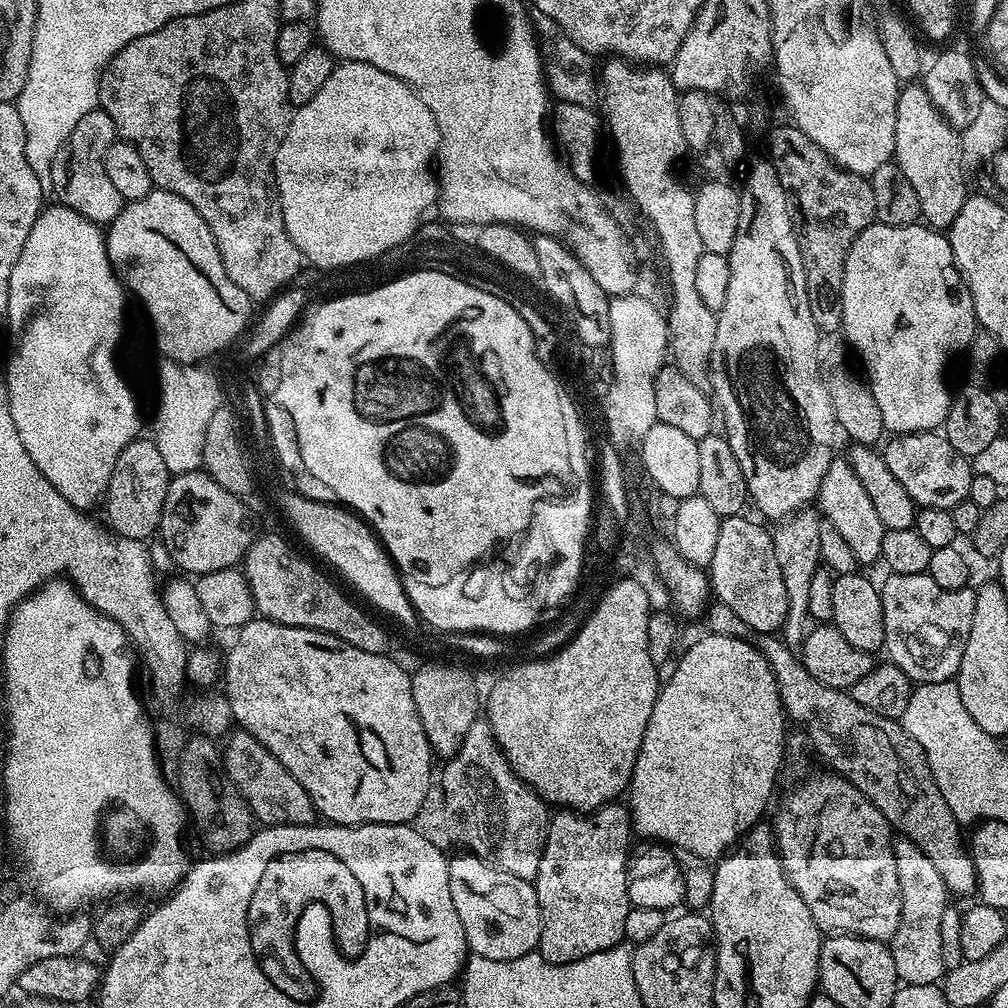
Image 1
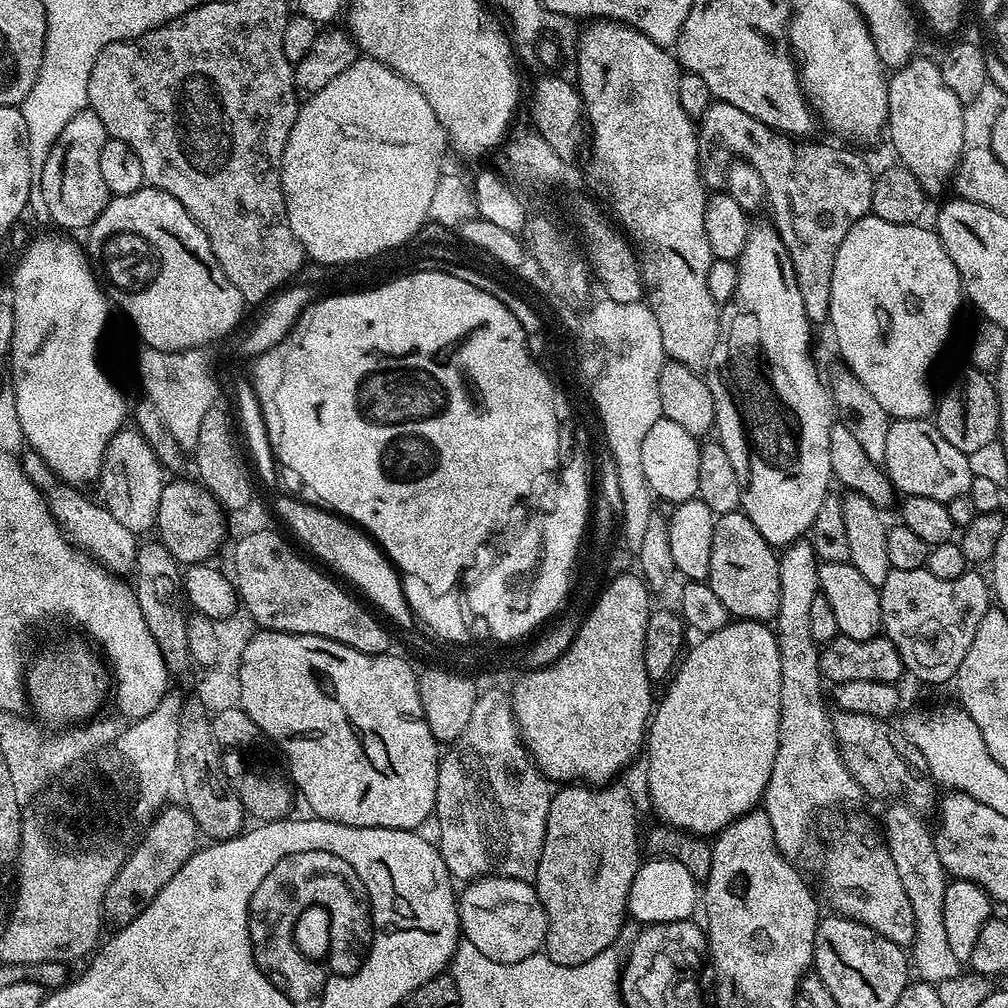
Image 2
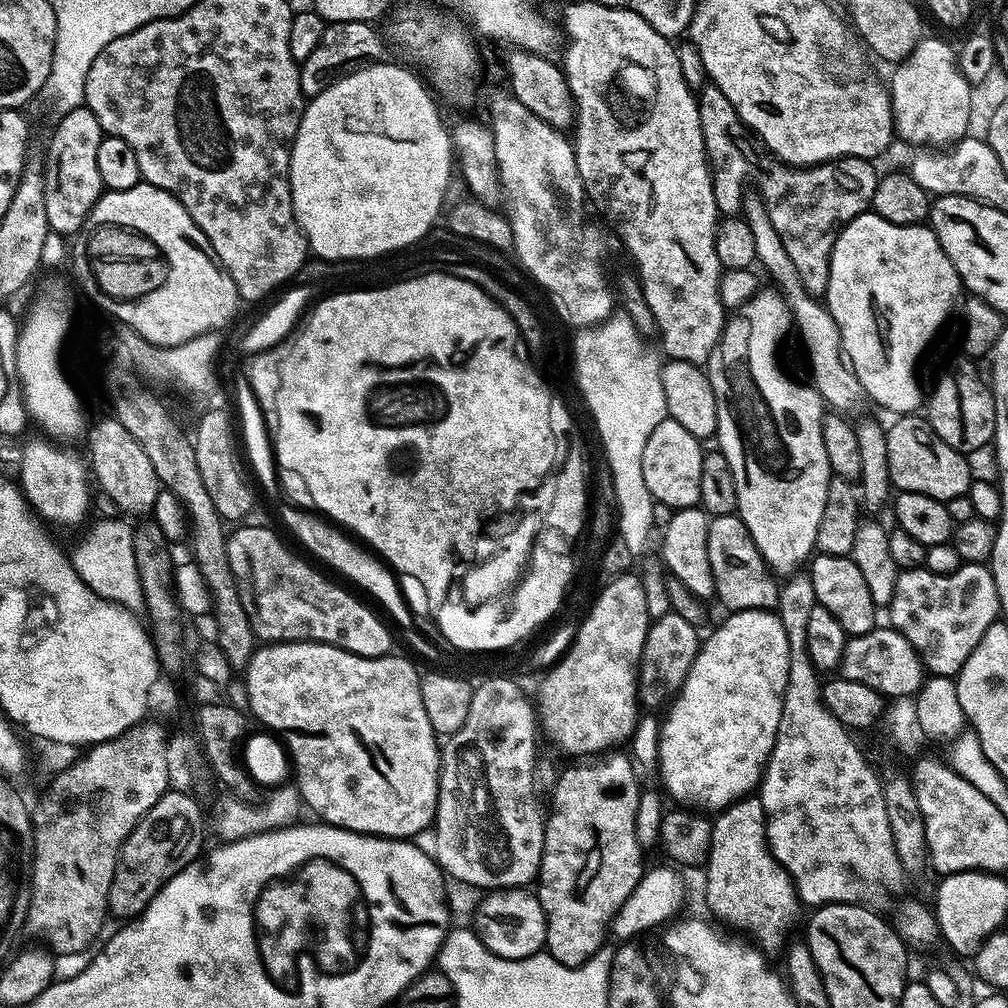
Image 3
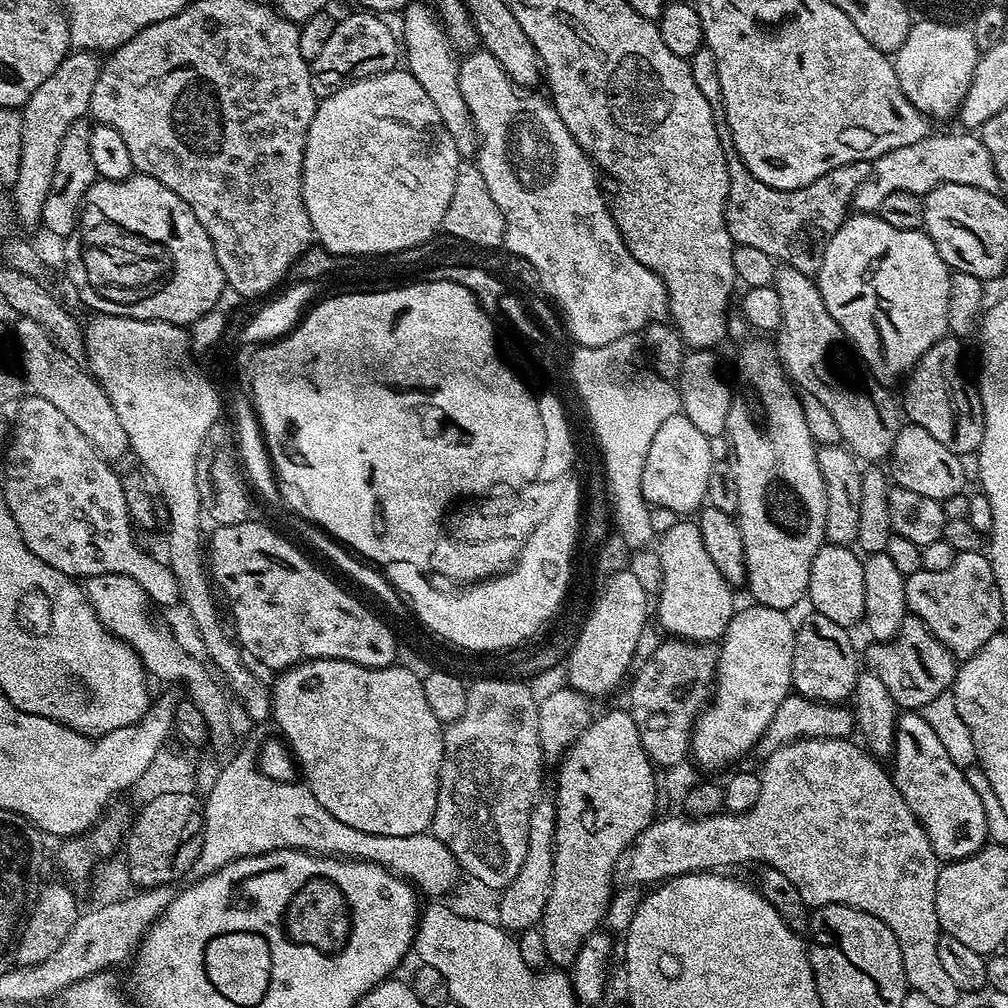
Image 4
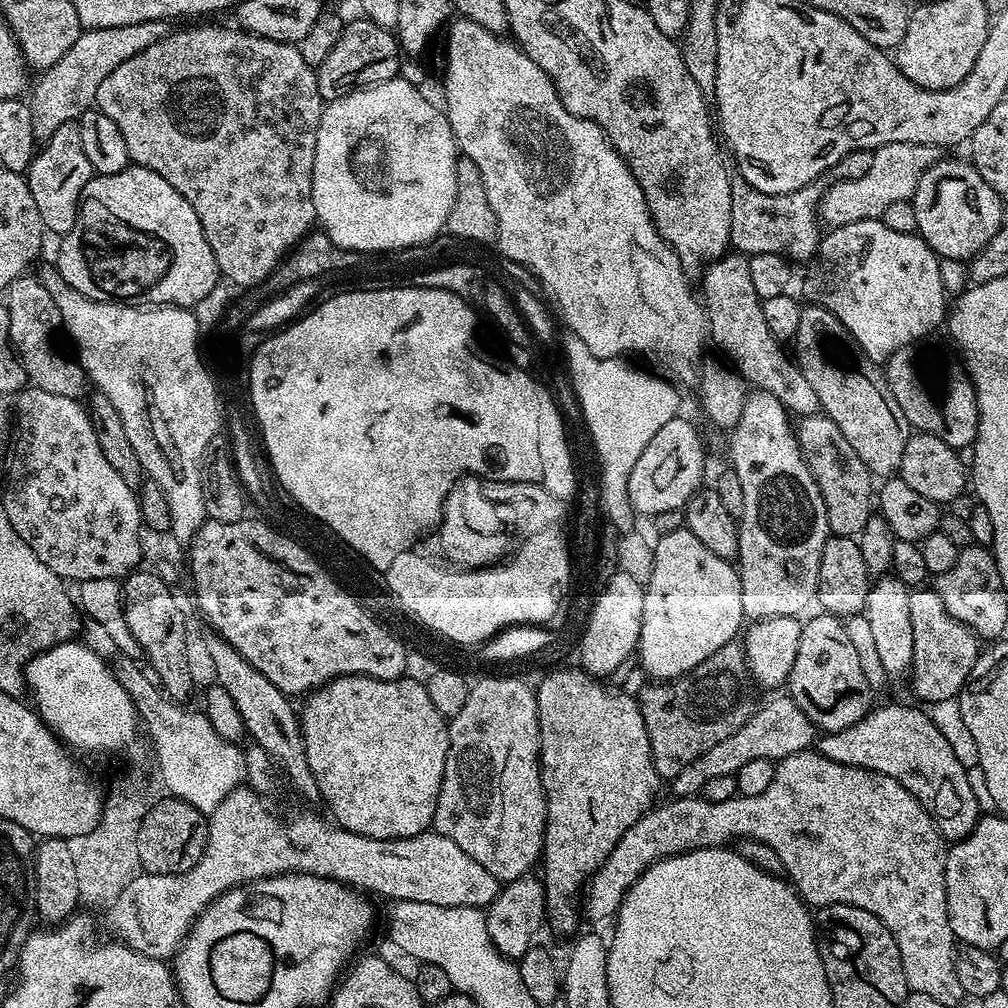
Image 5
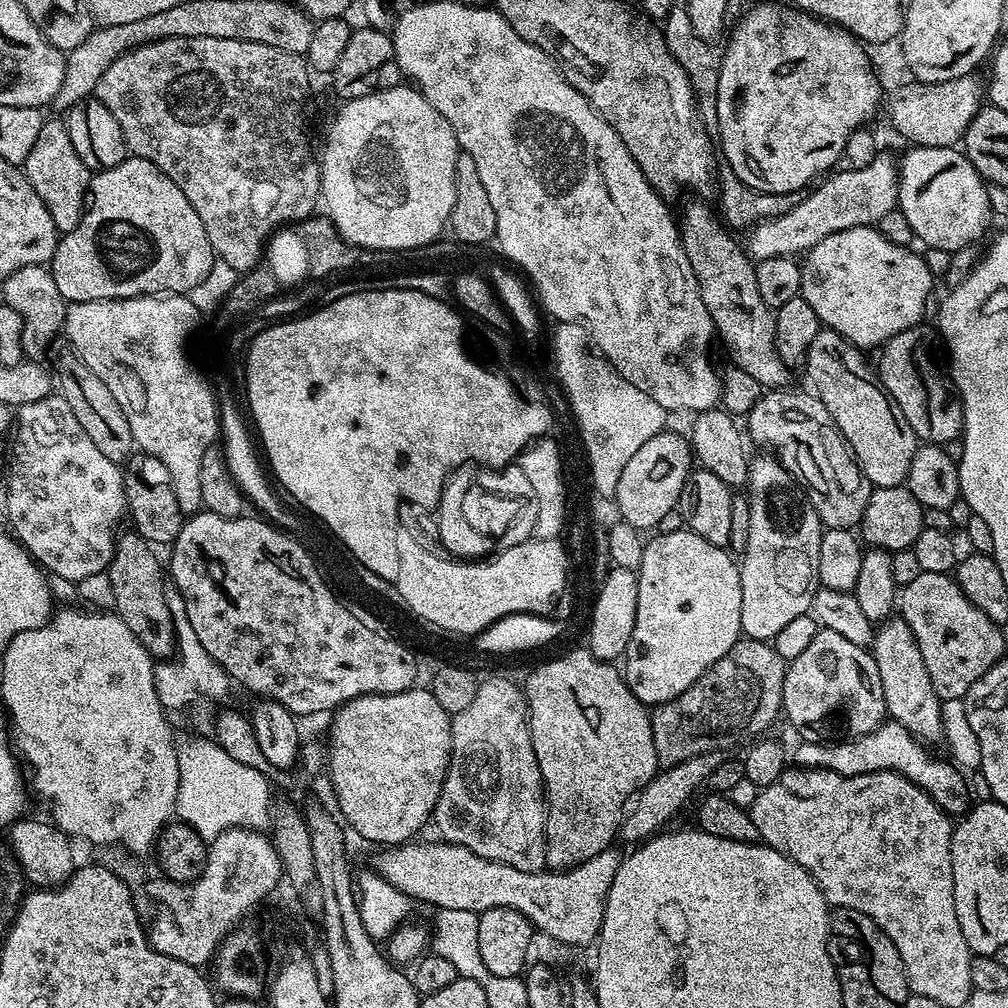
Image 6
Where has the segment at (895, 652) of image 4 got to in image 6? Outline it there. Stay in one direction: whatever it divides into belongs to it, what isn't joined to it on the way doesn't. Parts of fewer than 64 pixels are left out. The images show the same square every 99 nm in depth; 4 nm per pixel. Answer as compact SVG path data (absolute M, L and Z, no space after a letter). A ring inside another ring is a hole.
M947 572L921 574L914 578L911 587L928 588L928 597L920 596L909 602L906 619L918 642L918 650L922 650L922 662L930 670L930 682L934 682L941 701L962 698L990 666L1006 655L1001 625L986 618Z

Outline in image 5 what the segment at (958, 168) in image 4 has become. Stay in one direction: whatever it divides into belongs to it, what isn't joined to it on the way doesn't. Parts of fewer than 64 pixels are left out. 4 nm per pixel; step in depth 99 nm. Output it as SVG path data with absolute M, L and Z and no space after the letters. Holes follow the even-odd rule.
M914 142L884 144L872 152L870 170L866 170L862 178L840 180L828 188L820 200L818 215L829 229L850 226L850 222L881 219L890 202L912 199L920 175L930 166L937 164L940 159L942 159L942 150L933 144Z

